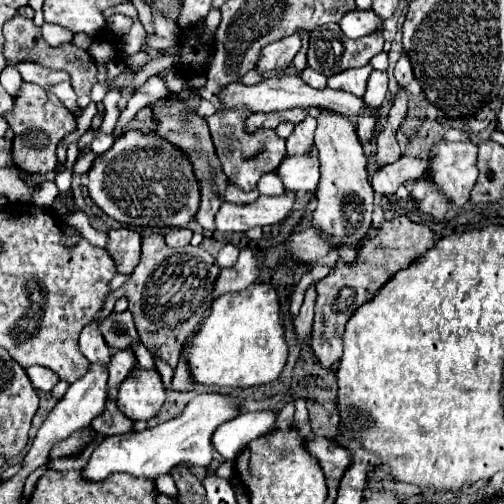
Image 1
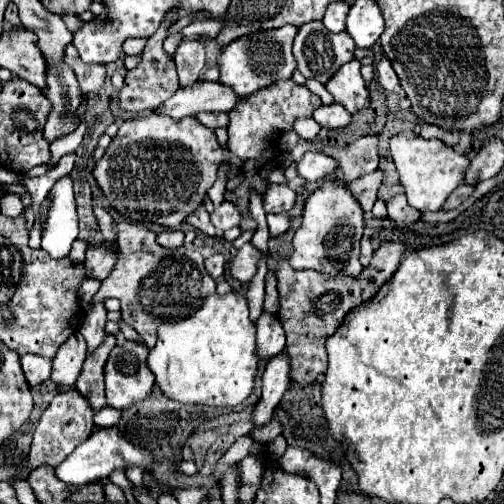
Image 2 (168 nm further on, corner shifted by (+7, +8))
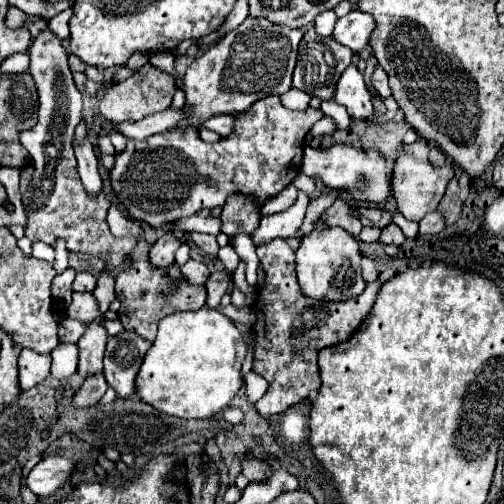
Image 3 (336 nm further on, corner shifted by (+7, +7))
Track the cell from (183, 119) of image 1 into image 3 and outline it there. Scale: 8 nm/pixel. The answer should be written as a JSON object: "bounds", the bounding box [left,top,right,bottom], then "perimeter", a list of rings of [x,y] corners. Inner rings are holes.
{"bounds":[191,233,219,255],"perimeter":[[[193,233],[193,235],[191,235],[191,239],[193,239],[193,243],[195,243],[199,249],[203,249],[207,255],[217,255],[219,245],[217,245],[217,241],[215,241],[215,237],[213,237],[213,235]]]}

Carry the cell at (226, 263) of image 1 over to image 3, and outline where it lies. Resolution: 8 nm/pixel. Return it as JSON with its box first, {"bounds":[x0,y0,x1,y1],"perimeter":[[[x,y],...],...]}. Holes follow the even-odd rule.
{"bounds":[179,259,209,285],"perimeter":[[[189,259],[185,265],[179,267],[181,269],[181,277],[185,281],[189,281],[191,285],[203,285],[209,277],[209,271],[207,271],[207,265],[201,263],[201,261],[193,261]]]}

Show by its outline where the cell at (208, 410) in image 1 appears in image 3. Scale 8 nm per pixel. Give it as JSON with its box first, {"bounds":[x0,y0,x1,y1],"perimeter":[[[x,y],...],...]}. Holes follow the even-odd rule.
{"bounds":[21,457,75,497],"perimeter":[[[45,457],[29,471],[29,475],[21,483],[29,487],[37,497],[47,497],[63,487],[63,483],[71,477],[73,469],[75,463],[69,459]]]}

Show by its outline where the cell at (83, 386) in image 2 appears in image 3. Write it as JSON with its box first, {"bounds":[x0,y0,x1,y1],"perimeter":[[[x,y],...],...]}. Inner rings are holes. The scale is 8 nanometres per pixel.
{"bounds":[77,323,107,377],"perimeter":[[[89,323],[81,339],[77,341],[79,347],[79,367],[77,373],[81,377],[89,377],[103,371],[103,353],[107,343],[107,331],[101,323]]]}

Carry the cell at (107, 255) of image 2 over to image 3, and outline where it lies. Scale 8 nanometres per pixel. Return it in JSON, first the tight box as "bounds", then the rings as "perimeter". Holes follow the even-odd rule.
{"bounds":[71,273,95,293],"perimeter":[[[77,273],[75,275],[75,281],[73,281],[73,287],[71,287],[73,291],[79,291],[79,293],[83,293],[83,291],[93,291],[95,289],[95,277],[91,275],[91,273]]]}

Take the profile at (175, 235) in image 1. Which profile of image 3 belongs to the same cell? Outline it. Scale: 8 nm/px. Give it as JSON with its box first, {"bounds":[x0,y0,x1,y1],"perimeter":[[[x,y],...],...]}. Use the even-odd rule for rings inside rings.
{"bounds":[149,233,179,269],"perimeter":[[[173,233],[159,237],[151,245],[151,249],[149,249],[149,261],[151,261],[151,265],[155,269],[167,269],[167,267],[171,267],[175,263],[173,255],[175,255],[177,249],[179,249],[179,239],[173,237]]]}

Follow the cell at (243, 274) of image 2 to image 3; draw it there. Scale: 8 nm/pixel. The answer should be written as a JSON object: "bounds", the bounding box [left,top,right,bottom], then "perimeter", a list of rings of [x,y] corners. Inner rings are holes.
{"bounds":[205,273,231,309],"perimeter":[[[213,273],[209,277],[209,281],[205,285],[205,289],[207,289],[207,303],[205,305],[207,307],[211,307],[211,309],[219,307],[219,301],[229,287],[229,279],[231,279],[229,273]]]}

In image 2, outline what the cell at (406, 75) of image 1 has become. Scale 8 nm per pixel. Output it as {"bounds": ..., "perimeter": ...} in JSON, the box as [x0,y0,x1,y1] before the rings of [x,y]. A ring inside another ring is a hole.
{"bounds":[377,56,399,92],"perimeter":[[[383,56],[383,58],[379,60],[379,64],[377,64],[377,80],[379,80],[379,84],[381,84],[387,92],[393,92],[393,90],[399,88],[399,78],[397,78],[393,66],[389,64],[389,58],[387,58],[387,56]]]}

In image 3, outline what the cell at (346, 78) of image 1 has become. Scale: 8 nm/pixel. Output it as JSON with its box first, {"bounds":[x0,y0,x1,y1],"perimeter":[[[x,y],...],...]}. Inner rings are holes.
{"bounds":[333,65,373,119],"perimeter":[[[349,65],[345,69],[345,73],[341,75],[333,99],[337,103],[341,103],[343,107],[347,107],[349,115],[355,119],[367,119],[373,113],[371,93],[365,87],[363,75],[359,73],[359,69],[355,65]]]}

